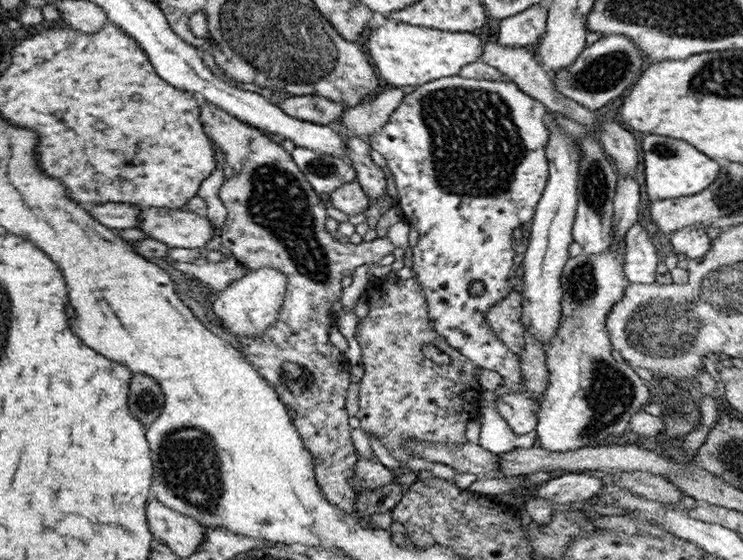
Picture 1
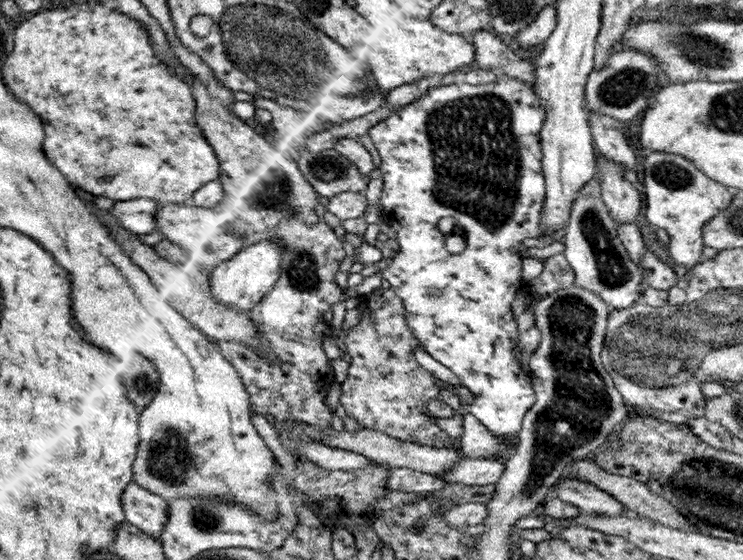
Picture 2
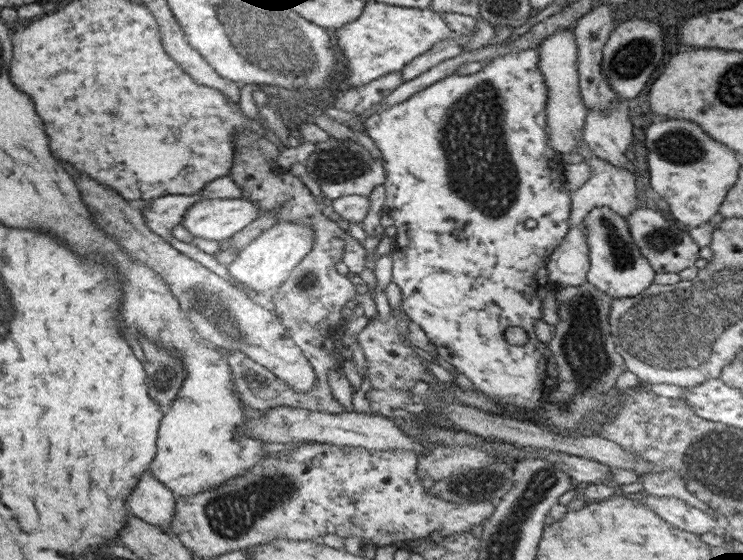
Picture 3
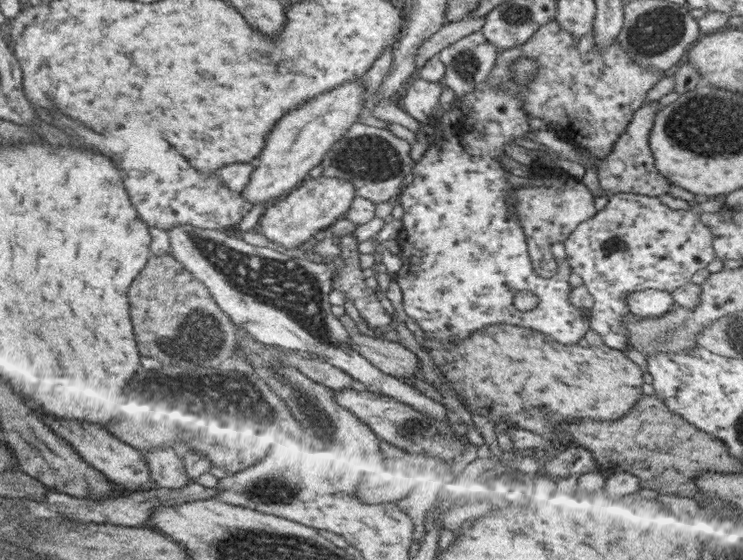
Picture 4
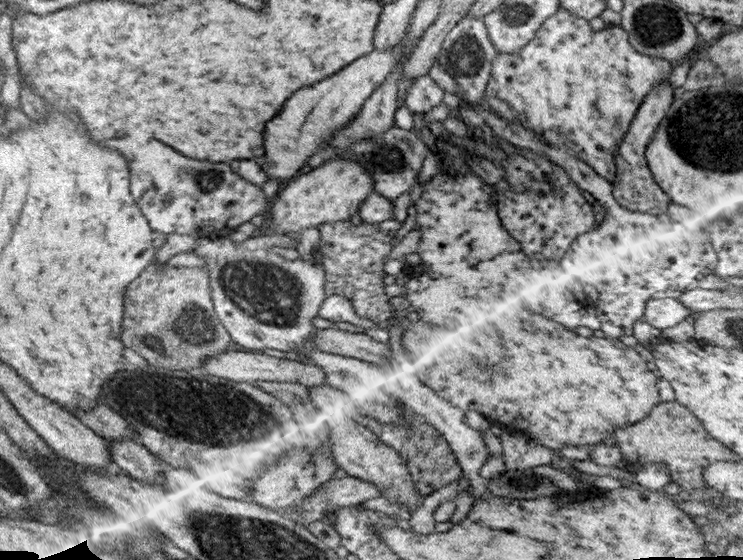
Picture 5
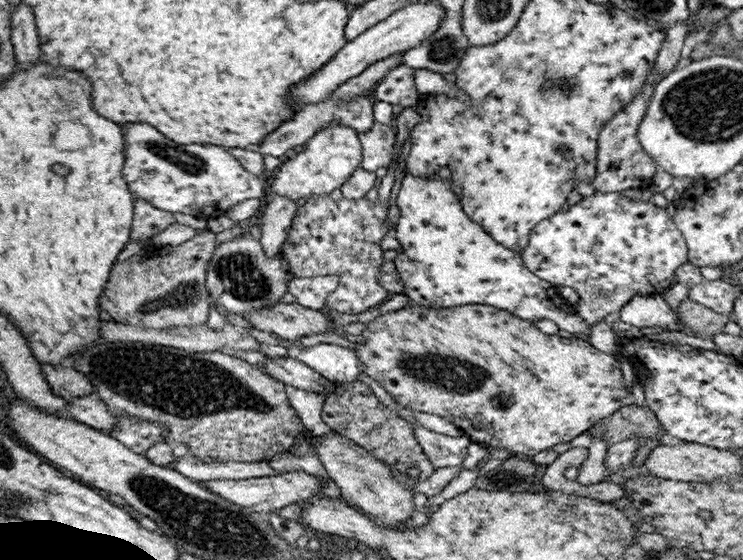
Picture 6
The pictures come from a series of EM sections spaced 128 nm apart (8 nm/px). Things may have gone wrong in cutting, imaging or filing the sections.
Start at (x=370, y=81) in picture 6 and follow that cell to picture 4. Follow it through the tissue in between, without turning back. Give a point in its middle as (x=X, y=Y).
(x=460, y=1)

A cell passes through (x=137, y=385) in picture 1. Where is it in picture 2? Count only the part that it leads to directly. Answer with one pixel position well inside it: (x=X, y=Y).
(x=140, y=377)

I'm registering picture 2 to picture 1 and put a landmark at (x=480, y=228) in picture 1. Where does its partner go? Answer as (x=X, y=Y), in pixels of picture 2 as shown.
(x=470, y=242)

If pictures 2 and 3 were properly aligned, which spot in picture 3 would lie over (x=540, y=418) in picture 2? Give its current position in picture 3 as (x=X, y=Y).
(x=556, y=403)

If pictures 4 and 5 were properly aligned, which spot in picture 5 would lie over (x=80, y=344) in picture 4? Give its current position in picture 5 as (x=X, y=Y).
(x=76, y=346)

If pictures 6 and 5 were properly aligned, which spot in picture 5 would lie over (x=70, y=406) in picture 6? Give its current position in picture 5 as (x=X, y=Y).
(x=84, y=437)

